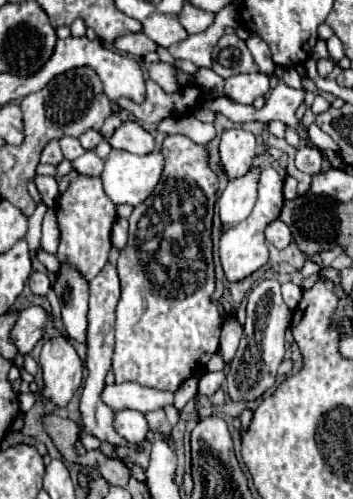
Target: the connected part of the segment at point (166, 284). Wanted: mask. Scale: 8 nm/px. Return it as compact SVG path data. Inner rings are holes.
M167 135L159 151L165 157L165 167L163 167L161 179L159 179L155 191L139 207L133 209L133 213L129 217L129 241L127 241L125 249L121 251L119 261L117 261L117 273L119 273L119 279L121 279L121 301L117 305L117 323L115 323L113 375L115 375L115 383L133 381L133 383L139 383L139 385L145 385L145 387L155 387L155 389L161 389L161 391L175 393L183 381L187 381L195 373L203 371L207 361L219 349L219 331L221 331L223 319L219 315L217 305L211 301L211 295L213 295L213 289L215 289L215 273L213 273L215 267L213 267L213 257L211 257L211 247L213 247L211 245L211 221L213 221L213 205L215 205L215 193L219 189L219 181L217 181L217 173L209 167L207 145L197 145L185 135ZM175 263L183 263L183 267L175 269Z

